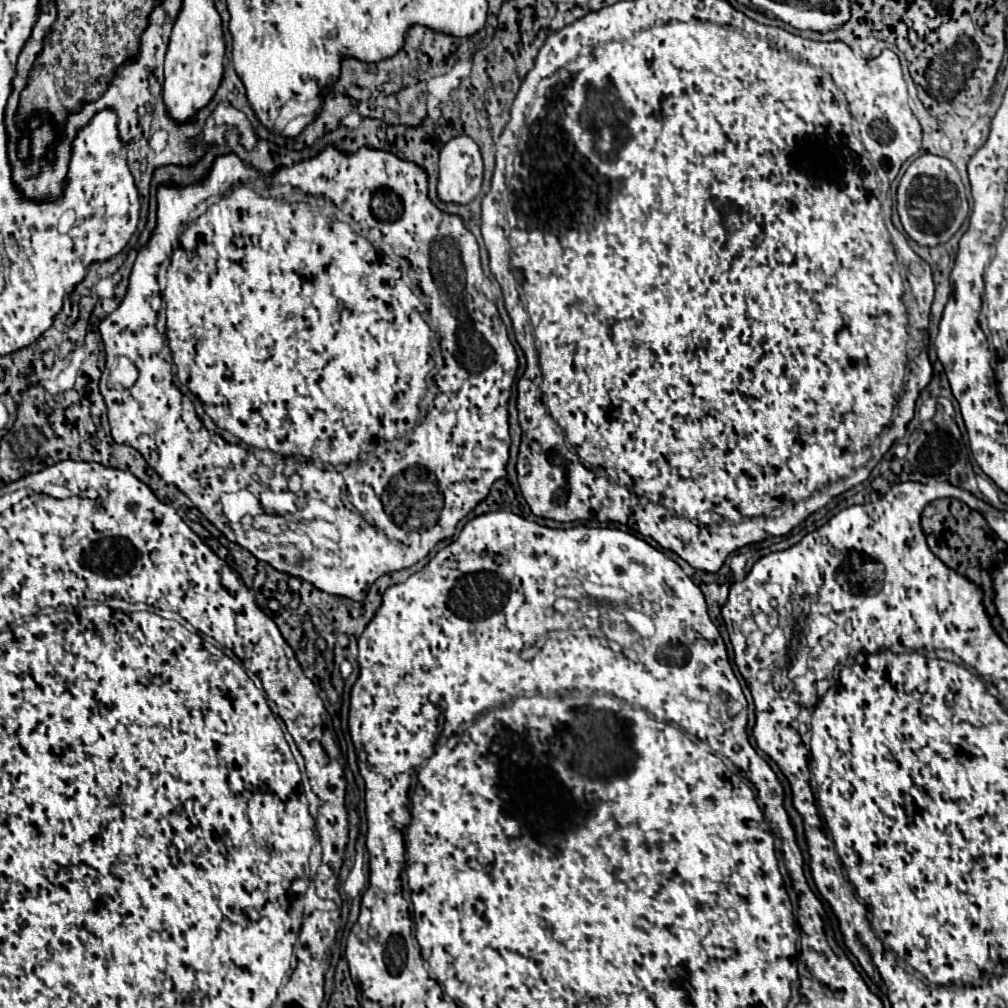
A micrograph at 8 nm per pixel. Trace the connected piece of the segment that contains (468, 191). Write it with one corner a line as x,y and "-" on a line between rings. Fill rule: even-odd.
456,136
439,154
438,192
446,202
468,204
482,186
484,162
478,144
468,136

